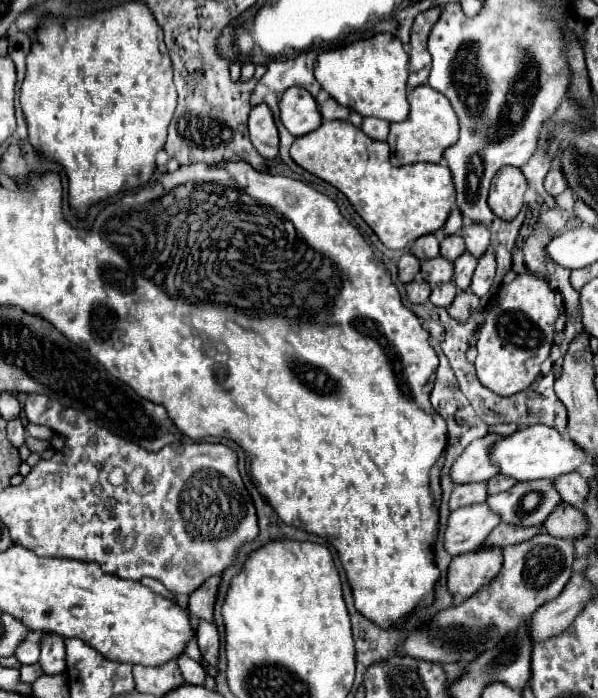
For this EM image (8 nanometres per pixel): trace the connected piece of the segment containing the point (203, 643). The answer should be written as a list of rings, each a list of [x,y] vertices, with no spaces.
[[[200,621],[196,627],[196,637],[198,637],[198,647],[202,657],[214,667],[218,663],[218,647],[220,647],[220,637],[216,631],[216,625],[210,621]]]

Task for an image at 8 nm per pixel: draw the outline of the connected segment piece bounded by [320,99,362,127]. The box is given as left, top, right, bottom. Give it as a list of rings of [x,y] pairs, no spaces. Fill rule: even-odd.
[[[328,99],[320,105],[320,113],[322,113],[322,119],[324,121],[332,121],[332,119],[340,119],[340,121],[348,121],[352,123],[354,127],[360,127],[362,123],[362,115],[358,115],[356,111],[348,109],[348,107],[342,107],[340,103],[336,103],[334,99]]]

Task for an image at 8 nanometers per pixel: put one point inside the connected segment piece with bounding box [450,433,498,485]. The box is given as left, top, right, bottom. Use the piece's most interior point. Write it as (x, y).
(472, 466)

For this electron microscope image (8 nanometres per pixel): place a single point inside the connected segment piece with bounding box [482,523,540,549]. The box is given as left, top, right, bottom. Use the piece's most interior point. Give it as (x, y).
(503, 535)

